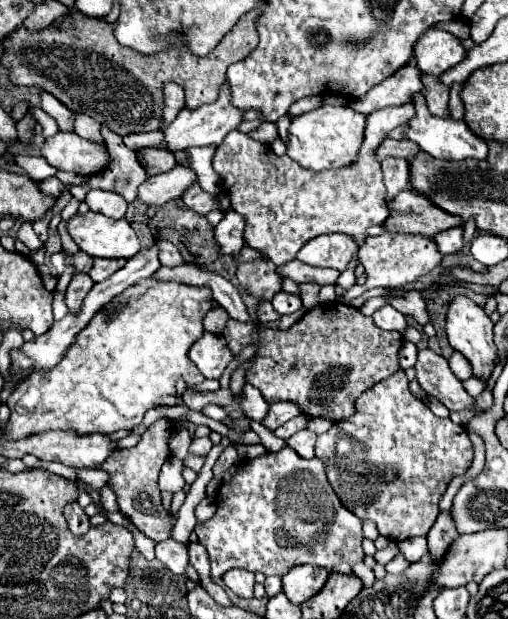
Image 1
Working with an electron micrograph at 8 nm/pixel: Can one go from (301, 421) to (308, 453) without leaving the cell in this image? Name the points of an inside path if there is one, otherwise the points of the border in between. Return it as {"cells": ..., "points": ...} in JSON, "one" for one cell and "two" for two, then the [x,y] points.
{"cells":"two","points":[[288,441],[288,439],[290,439],[290,437],[292,437],[294,433],[297,433],[298,431],[302,431],[307,428]]}

